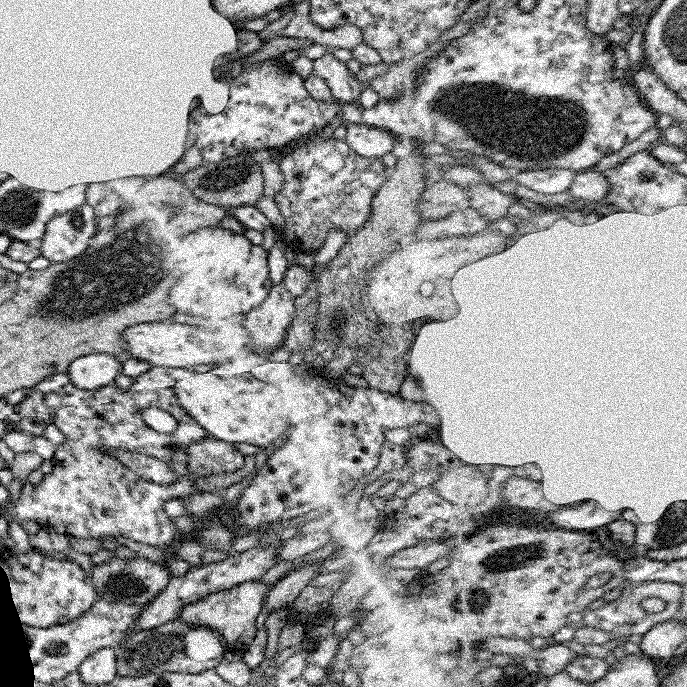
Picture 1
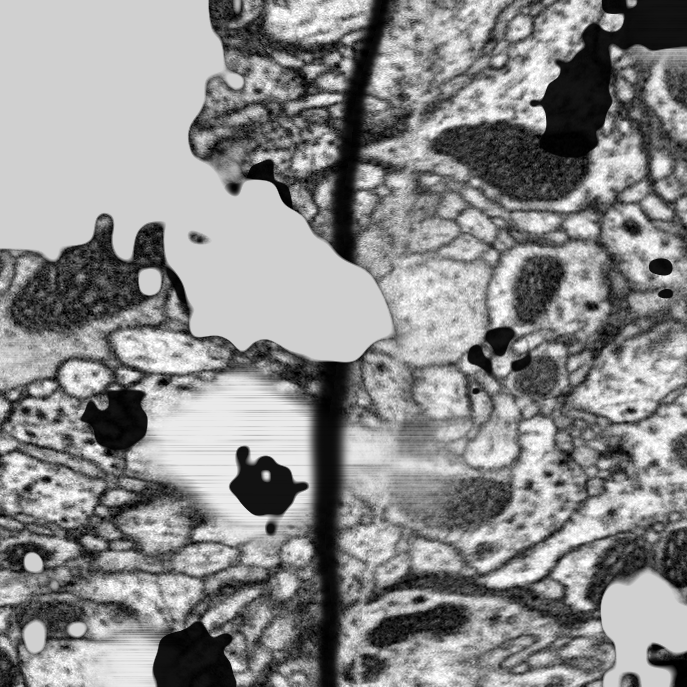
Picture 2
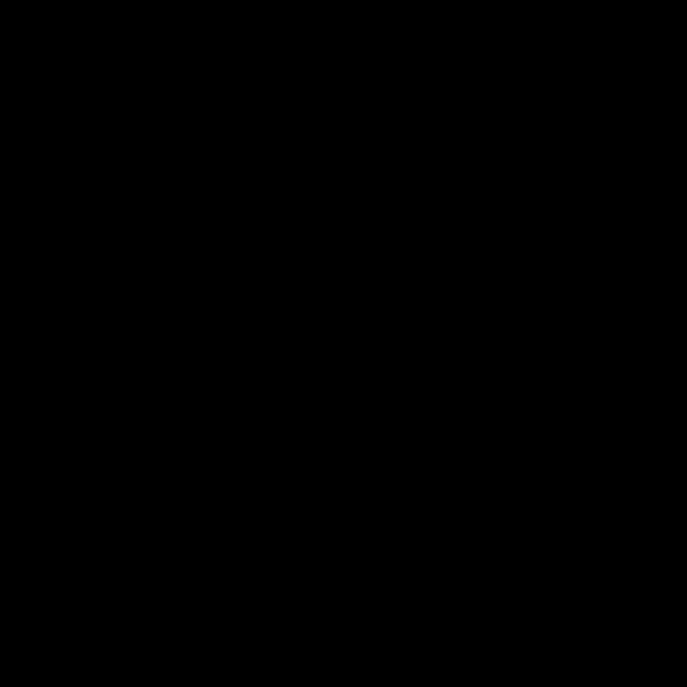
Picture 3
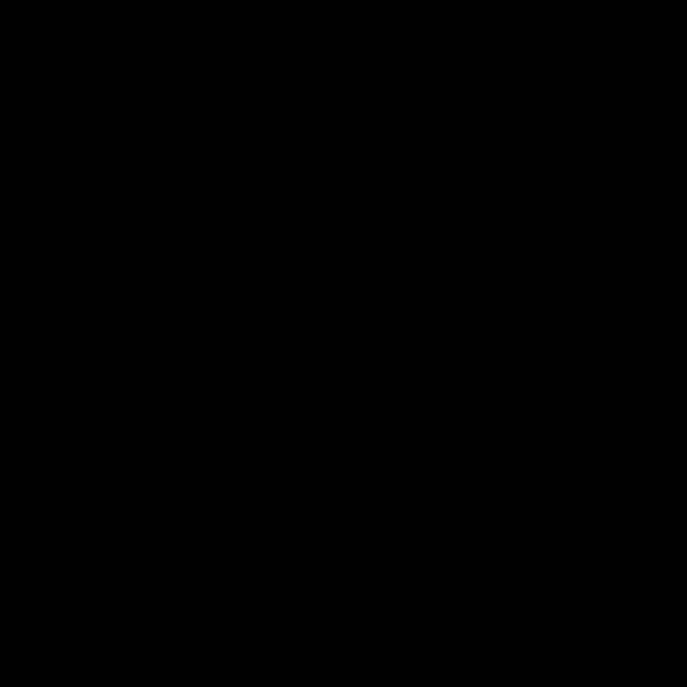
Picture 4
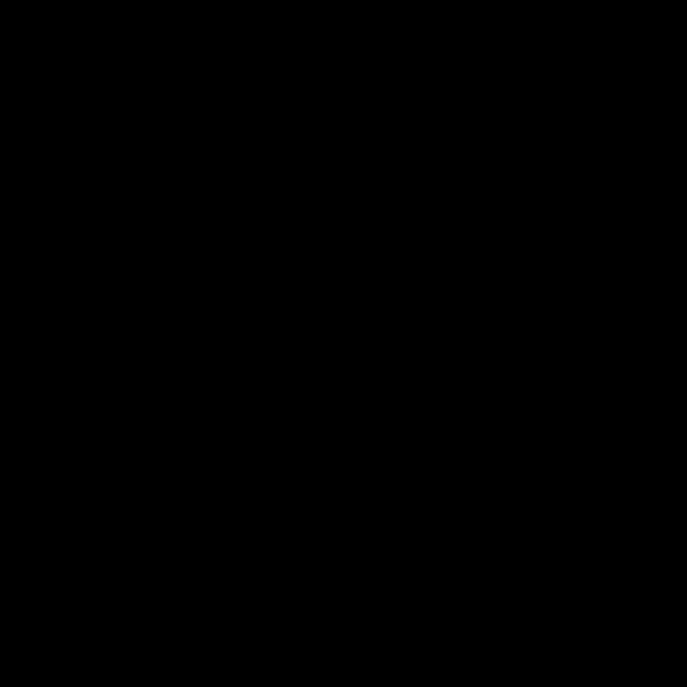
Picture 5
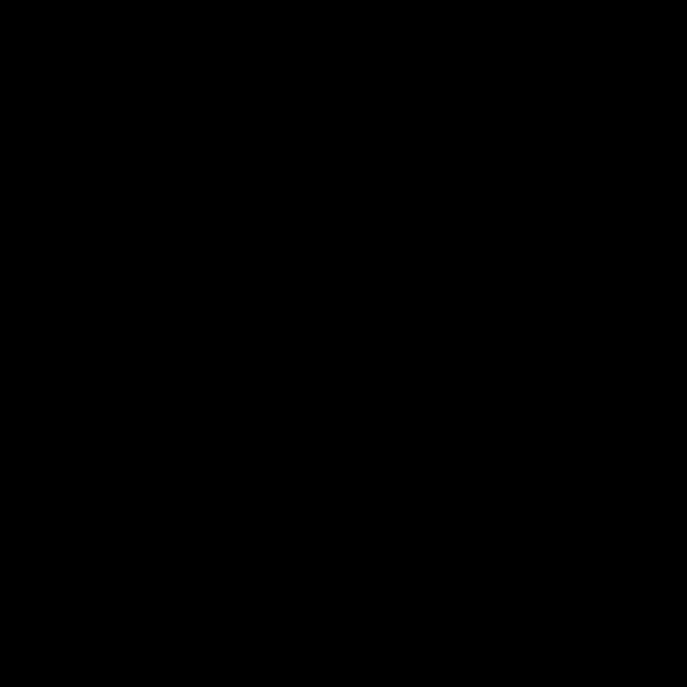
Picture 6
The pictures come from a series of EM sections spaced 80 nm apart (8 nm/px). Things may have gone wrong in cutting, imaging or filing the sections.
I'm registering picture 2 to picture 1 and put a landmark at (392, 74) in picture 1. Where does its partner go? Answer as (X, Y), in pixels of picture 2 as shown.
(395, 119)

